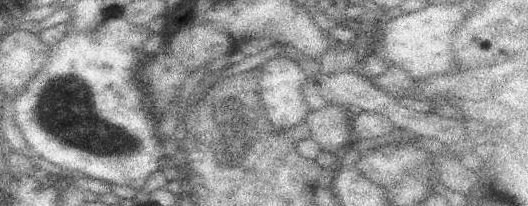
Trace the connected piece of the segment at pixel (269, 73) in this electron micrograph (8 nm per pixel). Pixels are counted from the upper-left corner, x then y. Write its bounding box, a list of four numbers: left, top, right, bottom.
[259,53,311,131]

